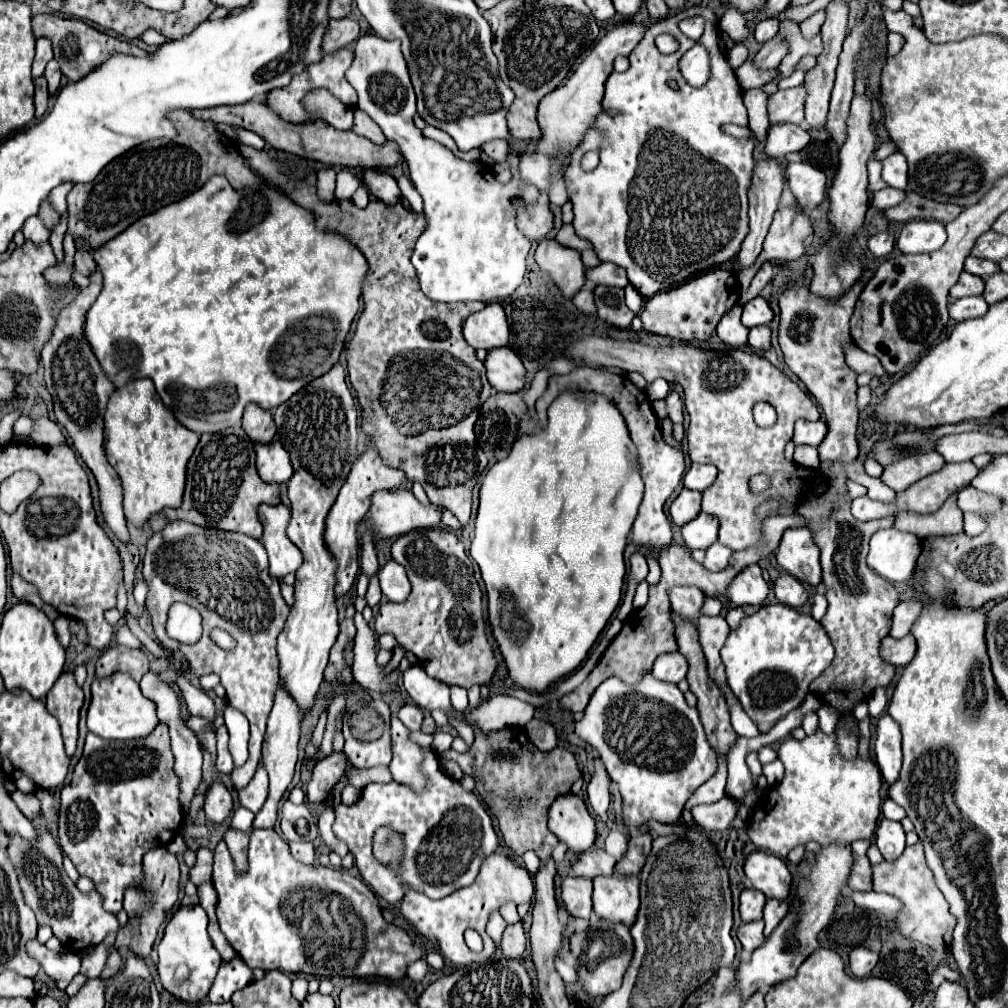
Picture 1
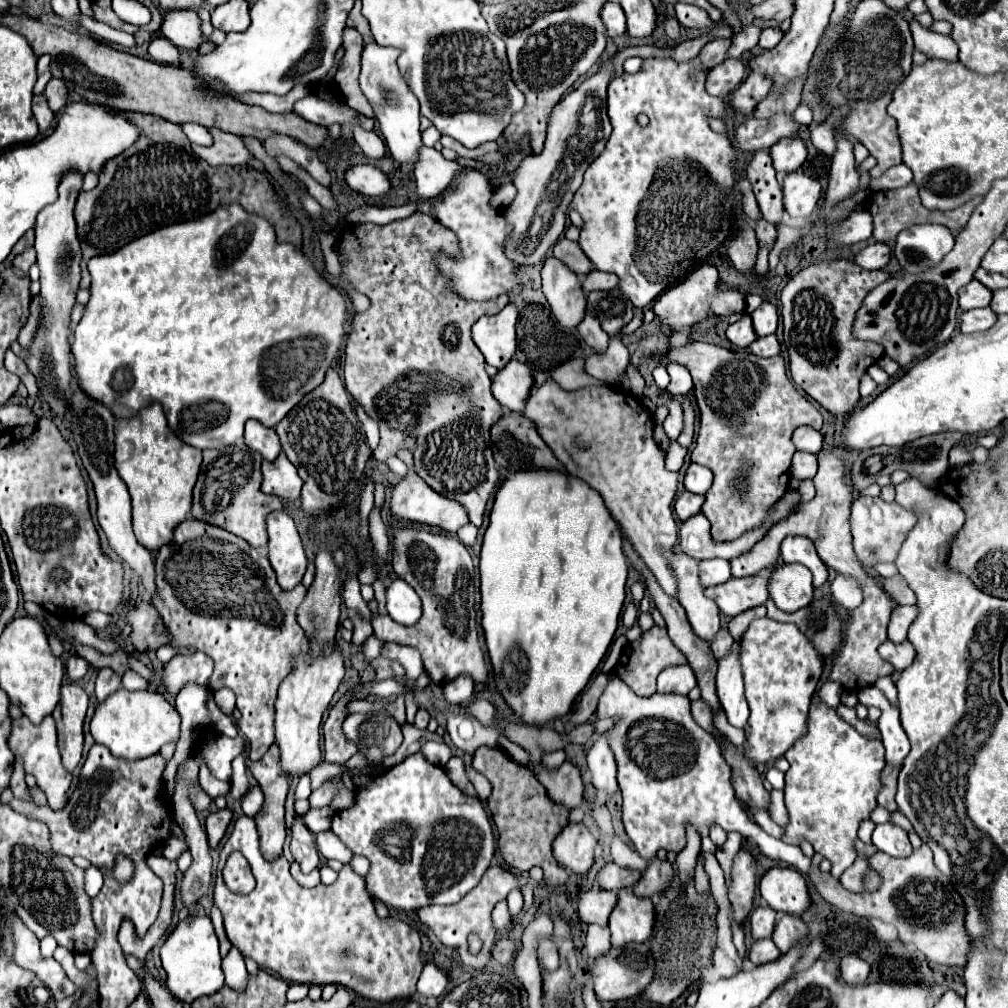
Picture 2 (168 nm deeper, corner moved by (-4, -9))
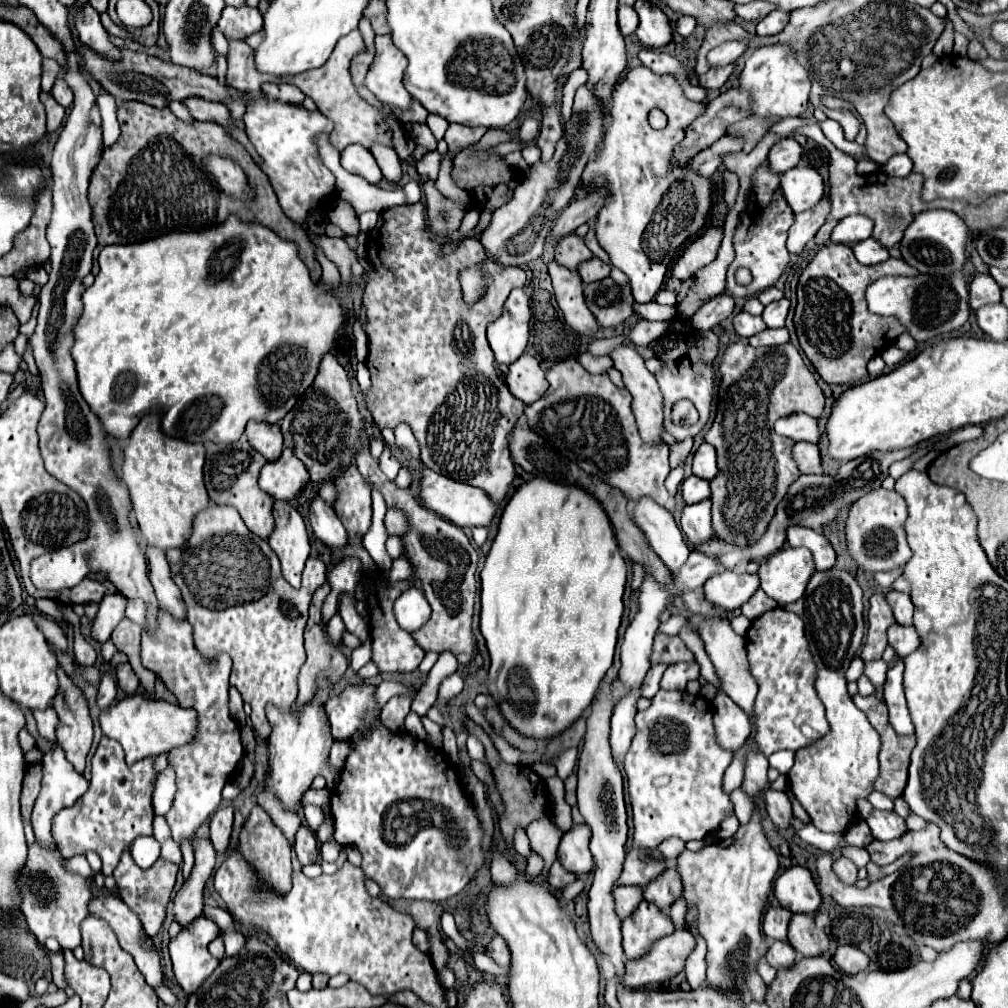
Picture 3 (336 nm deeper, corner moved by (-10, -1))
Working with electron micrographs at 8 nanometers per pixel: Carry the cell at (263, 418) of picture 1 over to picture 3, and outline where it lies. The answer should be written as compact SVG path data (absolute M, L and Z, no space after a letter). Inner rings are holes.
M248 422L246 432L248 442L254 450L258 450L268 462L274 462L282 454L282 432L278 424L266 422Z

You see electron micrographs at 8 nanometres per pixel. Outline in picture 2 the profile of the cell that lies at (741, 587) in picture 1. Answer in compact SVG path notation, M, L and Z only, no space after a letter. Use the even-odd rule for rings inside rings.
M760 574L748 578L730 578L724 584L706 588L704 594L712 598L726 616L738 616L744 610L762 606L768 600L768 580Z

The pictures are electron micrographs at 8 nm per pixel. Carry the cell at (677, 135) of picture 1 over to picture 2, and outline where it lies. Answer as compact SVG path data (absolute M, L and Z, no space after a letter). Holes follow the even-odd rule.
M646 58L642 68L636 74L622 74L622 76L614 78L610 82L610 86L608 86L608 116L610 116L610 122L612 122L612 128L614 128L612 136L610 136L610 140L606 144L606 150L584 172L584 182L578 188L578 192L574 194L572 204L570 204L574 210L580 212L582 220L584 220L582 234L580 234L580 240L578 240L580 248L594 262L596 270L612 272L612 274L616 274L620 278L620 290L624 294L628 294L632 304L638 306L638 308L644 308L650 302L654 302L664 290L672 288L674 282L682 280L686 274L696 270L700 264L704 264L712 256L712 252L716 252L720 246L724 246L728 236L736 234L734 224L736 224L736 220L738 220L738 216L742 212L742 196L736 190L736 184L738 184L736 166L740 164L742 150L732 146L732 142L726 136L712 132L710 126L708 126L708 118L716 118L716 120L724 120L724 122L736 120L736 118L734 118L732 106L728 104L728 98L710 96L706 92L706 88L704 88L706 76L708 76L708 70L700 64L700 58L694 58L690 62L674 62L672 58ZM638 114L646 114L650 118L650 124L644 126L644 128L638 126L636 124Z

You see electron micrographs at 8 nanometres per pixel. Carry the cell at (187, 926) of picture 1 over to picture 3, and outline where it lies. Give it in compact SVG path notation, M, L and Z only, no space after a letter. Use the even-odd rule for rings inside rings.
M198 916L186 930L170 940L170 958L178 984L192 994L214 972L218 960L210 956L208 944L220 936L220 928L206 916Z

